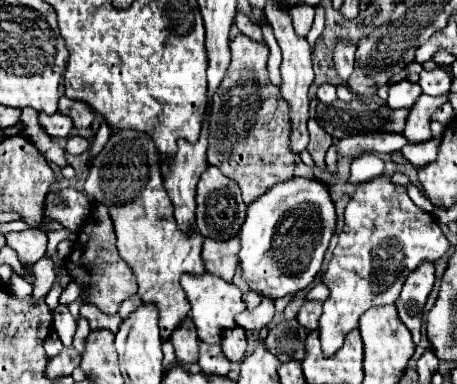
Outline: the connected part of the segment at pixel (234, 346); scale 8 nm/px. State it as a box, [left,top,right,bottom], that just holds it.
[221,328,247,362]

